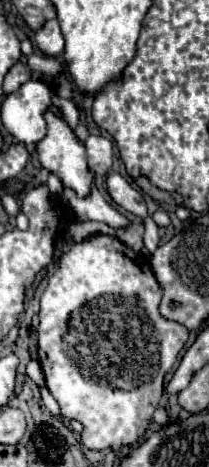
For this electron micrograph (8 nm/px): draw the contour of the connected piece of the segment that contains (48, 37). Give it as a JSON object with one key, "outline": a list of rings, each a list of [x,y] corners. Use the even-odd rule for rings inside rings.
{"outline":[[[56,19],[46,21],[46,25],[36,31],[36,47],[46,55],[60,55],[64,51],[64,37]]]}

